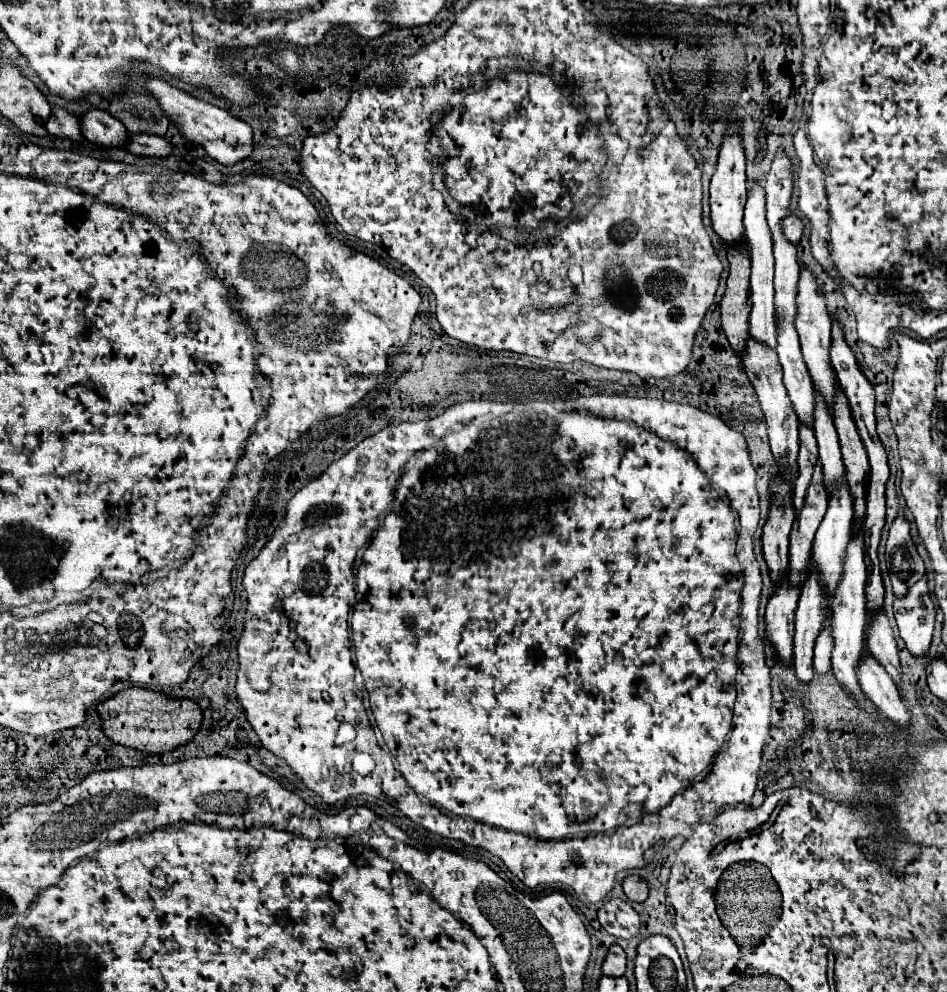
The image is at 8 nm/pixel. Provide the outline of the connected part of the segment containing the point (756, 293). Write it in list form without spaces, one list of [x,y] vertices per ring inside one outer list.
[[[758,181],[754,187],[748,189],[748,201],[744,209],[744,231],[752,255],[752,277],[750,277],[750,299],[752,299],[752,313],[750,313],[750,335],[758,341],[764,341],[768,347],[774,349],[776,343],[776,327],[774,327],[774,257],[772,257],[772,235],[766,223],[766,195],[764,183]]]

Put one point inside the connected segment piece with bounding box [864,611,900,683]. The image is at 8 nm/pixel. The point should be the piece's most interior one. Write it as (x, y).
(880, 642)

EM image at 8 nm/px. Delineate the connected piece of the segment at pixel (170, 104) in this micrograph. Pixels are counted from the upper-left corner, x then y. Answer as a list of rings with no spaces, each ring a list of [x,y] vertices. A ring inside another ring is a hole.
[[[150,79],[148,81],[148,91],[158,99],[158,103],[168,113],[168,117],[180,127],[184,137],[188,141],[200,143],[206,149],[206,153],[212,159],[216,159],[220,165],[230,167],[230,165],[234,165],[234,163],[252,155],[252,129],[250,129],[248,123],[234,117],[230,111],[220,109],[216,105],[210,105],[206,101],[200,101],[200,99],[172,87],[170,83],[166,83],[162,79]]]

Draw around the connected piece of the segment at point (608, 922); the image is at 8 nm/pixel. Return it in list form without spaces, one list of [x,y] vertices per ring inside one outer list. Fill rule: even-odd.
[[[610,899],[598,909],[600,925],[618,939],[632,939],[640,931],[640,917],[624,899]]]

